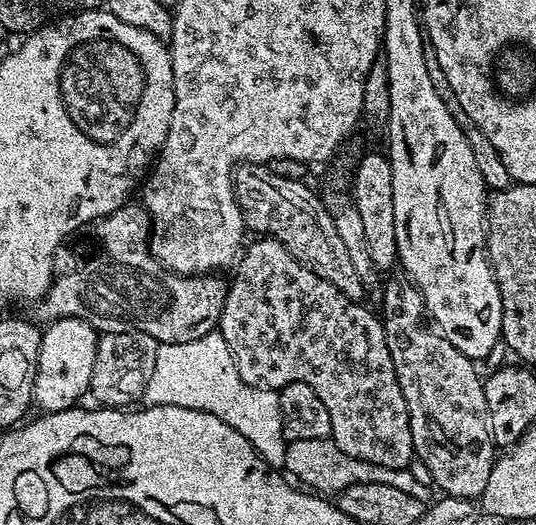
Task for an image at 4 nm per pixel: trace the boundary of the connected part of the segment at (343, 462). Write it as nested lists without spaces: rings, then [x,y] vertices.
[[[330,438],[288,441],[287,451],[285,452],[285,464],[282,469],[296,483],[302,484],[315,492],[327,492],[323,490],[338,492],[349,488],[353,484],[390,484],[391,487],[398,488],[400,492],[409,492],[409,496],[421,500],[424,504],[432,501],[432,487],[426,481],[423,483],[414,474],[414,469],[394,470],[393,468],[381,468],[377,464],[369,464],[365,460],[357,460],[353,456],[345,456],[345,452],[341,452],[341,448],[337,448],[337,444],[331,441]]]

